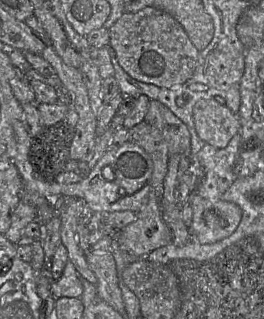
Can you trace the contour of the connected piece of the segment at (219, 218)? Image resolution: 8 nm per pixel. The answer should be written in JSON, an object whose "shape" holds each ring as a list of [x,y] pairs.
{"shape":[[[193,193],[191,237],[201,244],[212,244],[229,237],[242,217],[238,205],[224,201],[209,201]]]}

